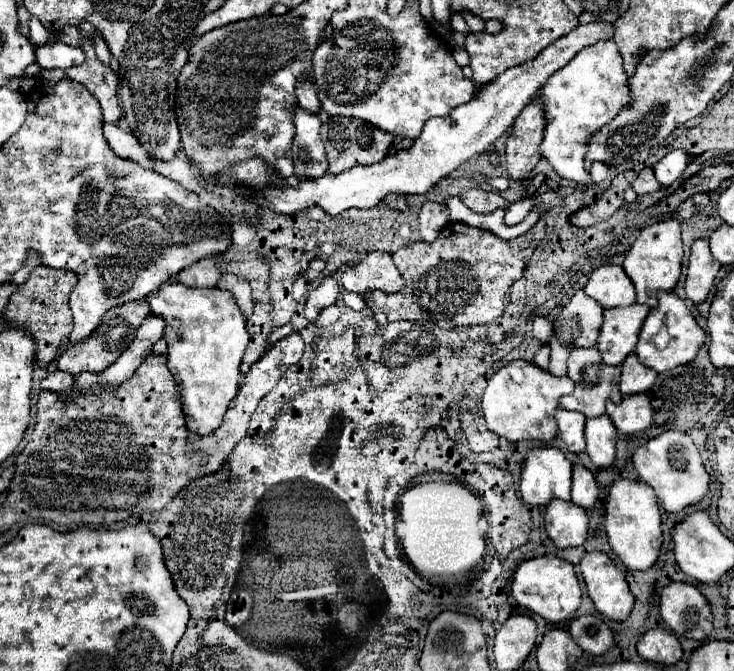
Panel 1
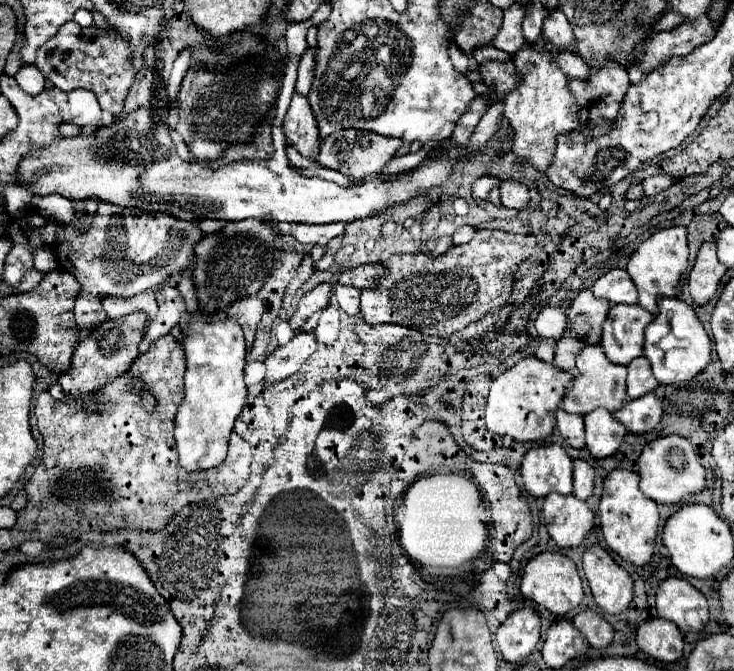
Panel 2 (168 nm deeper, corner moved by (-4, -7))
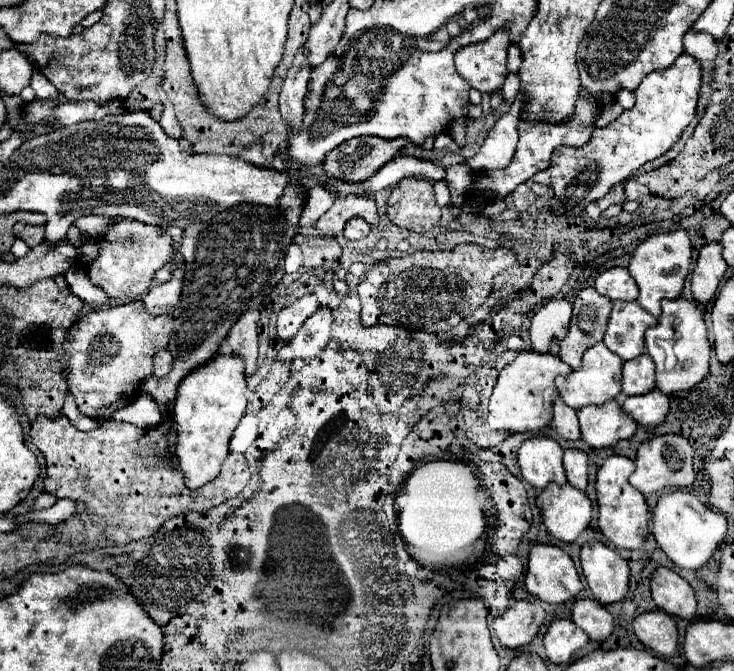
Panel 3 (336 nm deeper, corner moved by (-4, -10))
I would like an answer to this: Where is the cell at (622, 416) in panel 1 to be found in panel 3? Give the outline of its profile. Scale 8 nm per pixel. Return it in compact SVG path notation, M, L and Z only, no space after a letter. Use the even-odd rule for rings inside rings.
M650 390L640 396L628 396L622 404L624 412L628 412L642 426L656 426L664 422L668 414L668 396L660 390Z

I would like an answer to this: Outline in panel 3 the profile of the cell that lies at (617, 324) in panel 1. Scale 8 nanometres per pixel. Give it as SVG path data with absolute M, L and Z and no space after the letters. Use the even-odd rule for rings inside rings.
M616 300L604 334L604 344L622 360L632 360L644 352L644 332L656 324L658 320L636 300Z

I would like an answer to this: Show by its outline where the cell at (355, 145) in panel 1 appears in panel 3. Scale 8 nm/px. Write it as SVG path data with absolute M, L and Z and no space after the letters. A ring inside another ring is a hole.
M360 136L352 138L338 148L334 148L326 160L324 170L328 176L344 180L344 182L364 182L374 176L386 162L398 156L404 148L404 138L376 138L376 136Z

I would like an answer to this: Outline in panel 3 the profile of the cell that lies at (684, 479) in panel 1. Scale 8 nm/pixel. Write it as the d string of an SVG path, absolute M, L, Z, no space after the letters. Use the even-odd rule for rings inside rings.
M666 434L666 436L654 436L644 440L638 446L638 454L636 454L636 470L630 476L630 484L634 488L638 488L642 494L650 494L650 492L668 492L668 490L680 490L680 488L688 488L694 482L694 468L692 468L692 456L694 450L690 446L690 442L682 436L676 434Z

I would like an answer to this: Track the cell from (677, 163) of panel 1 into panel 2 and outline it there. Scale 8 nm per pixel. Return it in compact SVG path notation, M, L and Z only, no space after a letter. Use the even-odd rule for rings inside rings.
M654 175L654 177L648 177L648 179L642 181L642 185L644 185L644 193L646 193L648 197L650 197L650 195L658 195L658 193L662 193L664 189L672 187L674 183L676 183L676 179L670 177L670 175Z

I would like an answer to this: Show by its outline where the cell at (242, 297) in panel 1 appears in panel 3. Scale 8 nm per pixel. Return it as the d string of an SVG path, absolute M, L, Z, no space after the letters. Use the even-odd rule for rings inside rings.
M252 308L240 316L240 320L230 328L226 344L230 346L232 354L240 356L246 362L246 374L254 374L258 370L258 308Z

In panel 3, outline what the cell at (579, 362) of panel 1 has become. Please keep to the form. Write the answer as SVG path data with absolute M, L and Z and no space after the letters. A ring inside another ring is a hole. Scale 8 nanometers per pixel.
M598 342L592 348L588 348L588 352L584 354L584 360L582 360L582 366L578 370L574 370L568 376L556 378L556 388L570 408L580 410L588 404L604 404L606 400L618 398L620 380L622 380L622 358L616 356L614 352L610 352L604 342Z

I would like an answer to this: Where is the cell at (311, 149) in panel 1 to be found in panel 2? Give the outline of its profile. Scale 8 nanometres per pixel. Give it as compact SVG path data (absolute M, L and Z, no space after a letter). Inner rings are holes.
M294 93L290 109L284 117L284 133L290 145L294 145L302 157L316 159L320 149L320 131L316 117L306 97Z

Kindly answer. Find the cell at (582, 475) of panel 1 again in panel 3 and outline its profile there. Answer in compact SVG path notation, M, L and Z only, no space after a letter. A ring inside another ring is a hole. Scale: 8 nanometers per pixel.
M564 450L564 470L566 478L578 490L586 490L588 486L588 458L580 450Z

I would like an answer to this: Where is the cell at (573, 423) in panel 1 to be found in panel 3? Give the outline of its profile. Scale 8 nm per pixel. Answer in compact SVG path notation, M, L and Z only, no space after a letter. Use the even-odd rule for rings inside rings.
M560 396L554 400L554 420L552 420L552 426L566 440L578 440L580 438L580 426L578 426L576 410L566 406Z

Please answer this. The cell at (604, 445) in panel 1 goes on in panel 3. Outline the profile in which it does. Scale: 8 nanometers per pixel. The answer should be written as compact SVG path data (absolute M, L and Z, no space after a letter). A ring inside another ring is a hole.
M608 400L606 404L590 404L578 410L582 438L592 448L614 446L618 440L632 438L636 432L636 422L622 410L618 400Z

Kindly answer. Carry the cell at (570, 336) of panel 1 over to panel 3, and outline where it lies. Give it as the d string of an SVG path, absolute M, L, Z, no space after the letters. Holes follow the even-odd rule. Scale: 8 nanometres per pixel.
M584 288L574 300L574 314L566 338L560 342L560 360L574 370L580 368L582 354L602 340L612 312L612 300L594 288Z

